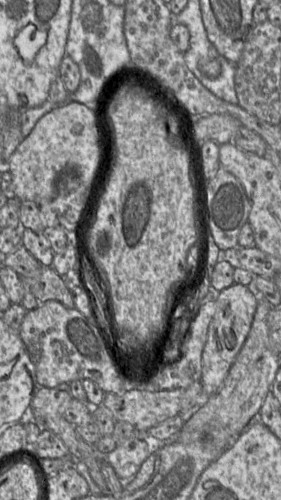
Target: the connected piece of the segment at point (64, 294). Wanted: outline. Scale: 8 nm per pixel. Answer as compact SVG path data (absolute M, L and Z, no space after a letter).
M40 266L38 274L22 277L24 297L21 305L27 310L34 310L49 300L60 302L66 308L74 309L73 293L60 275L50 266Z

